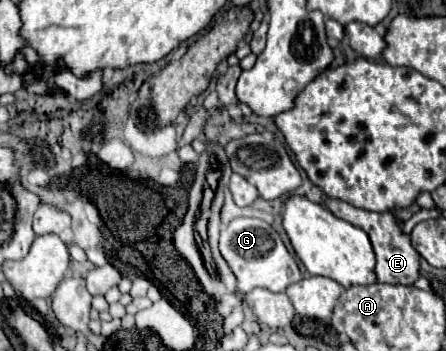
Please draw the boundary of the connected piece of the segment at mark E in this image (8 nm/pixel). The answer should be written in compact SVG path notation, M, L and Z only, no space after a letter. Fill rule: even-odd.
M330 200L328 202L328 208L332 214L336 214L338 218L362 228L372 246L374 246L374 252L376 252L376 280L378 282L384 282L384 284L414 284L414 280L418 278L418 258L420 254L412 248L410 244L410 238L406 234L402 234L396 218L392 212L370 212L370 210L362 210L362 208L356 208L352 204L346 204L346 202L340 202L340 200Z

